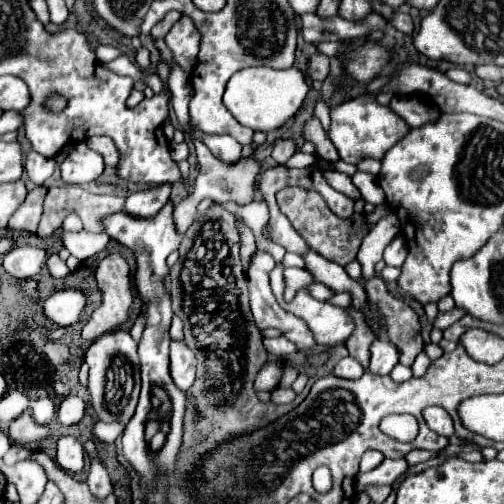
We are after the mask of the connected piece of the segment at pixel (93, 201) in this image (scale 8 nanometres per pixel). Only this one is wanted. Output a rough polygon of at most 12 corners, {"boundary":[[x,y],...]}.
{"boundary":[[80,186],[48,188],[38,236],[50,236],[74,210],[84,228],[122,212],[124,198]]}

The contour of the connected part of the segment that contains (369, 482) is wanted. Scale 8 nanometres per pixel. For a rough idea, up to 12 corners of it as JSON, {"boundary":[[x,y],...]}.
{"boundary":[[384,460],[356,476],[356,488],[392,484],[408,468],[406,460]]}

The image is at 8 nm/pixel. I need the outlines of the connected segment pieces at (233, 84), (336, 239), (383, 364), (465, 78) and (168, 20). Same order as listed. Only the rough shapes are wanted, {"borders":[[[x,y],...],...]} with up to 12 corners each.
{"borders":[[[294,66],[244,68],[224,106],[242,126],[280,128],[300,110],[308,84]],[[280,190],[280,210],[322,258],[346,266],[370,232],[340,218],[320,194]],[[388,338],[374,340],[369,372],[390,374],[400,350]],[[450,68],[446,76],[458,84],[470,84],[472,74],[464,68]],[[170,12],[152,28],[154,38],[164,38],[178,18]]]}

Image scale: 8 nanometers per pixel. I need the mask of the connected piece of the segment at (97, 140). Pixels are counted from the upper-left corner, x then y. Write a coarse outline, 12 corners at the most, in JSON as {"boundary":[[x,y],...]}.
{"boundary":[[92,136],[88,146],[104,156],[110,166],[118,164],[118,152],[108,136]]}

